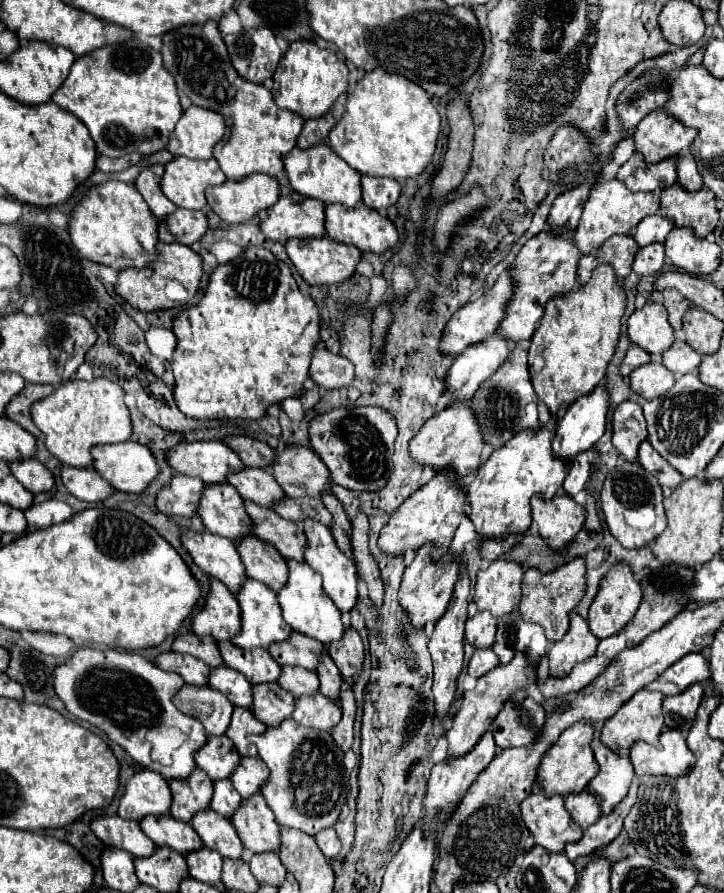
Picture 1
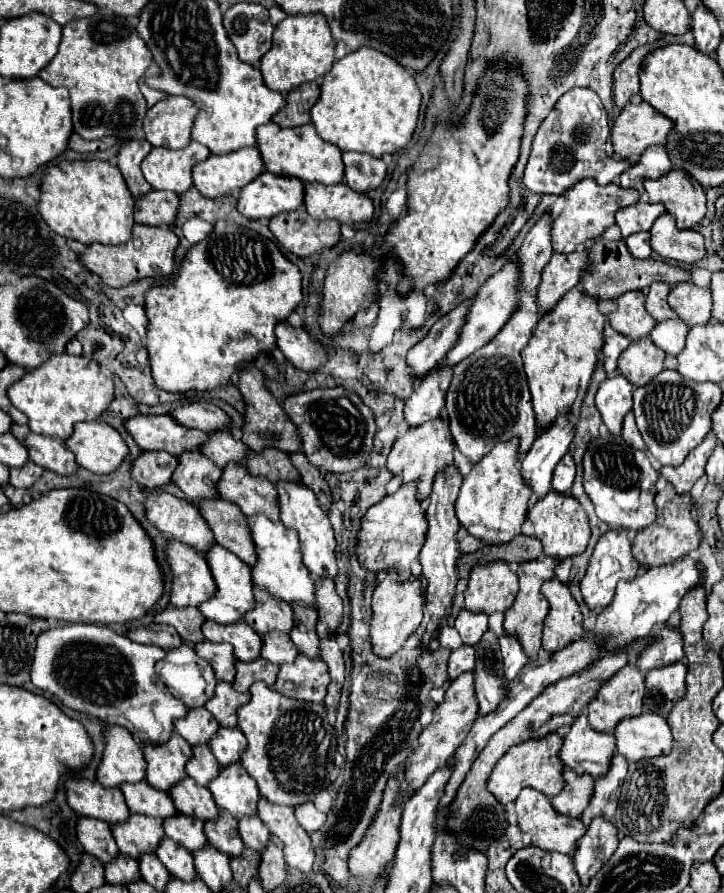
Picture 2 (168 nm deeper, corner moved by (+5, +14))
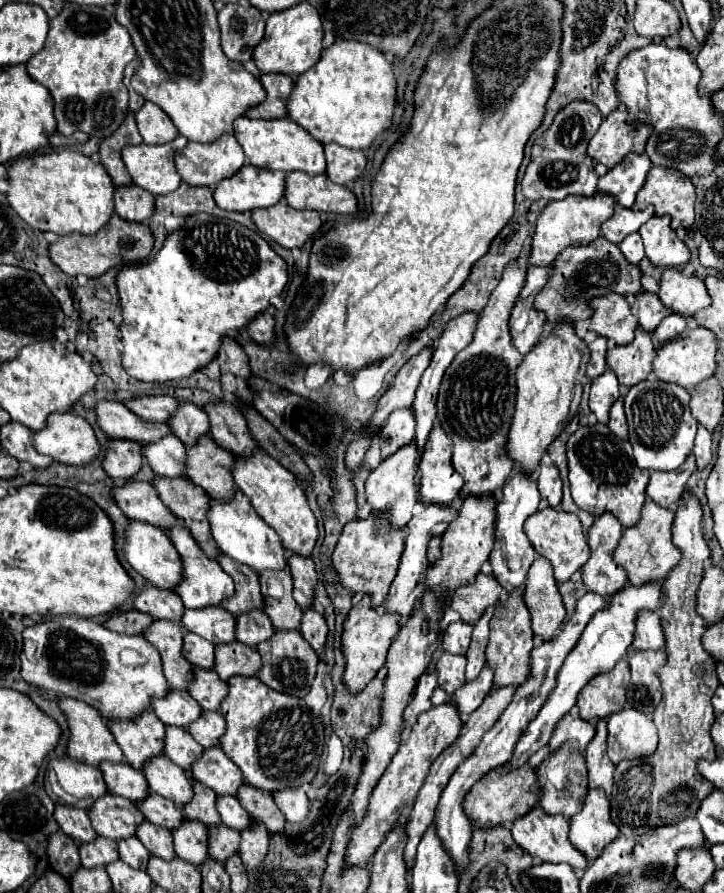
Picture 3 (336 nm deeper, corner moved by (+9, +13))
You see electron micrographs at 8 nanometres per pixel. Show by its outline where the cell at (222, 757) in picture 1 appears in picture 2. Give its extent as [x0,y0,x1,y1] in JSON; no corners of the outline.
[175,710,219,746]

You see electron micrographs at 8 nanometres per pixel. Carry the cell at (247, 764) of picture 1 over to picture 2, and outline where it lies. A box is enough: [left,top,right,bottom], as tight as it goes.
[209,728,247,768]

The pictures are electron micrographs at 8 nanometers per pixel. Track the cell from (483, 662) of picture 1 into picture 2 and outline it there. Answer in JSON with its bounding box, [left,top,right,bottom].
[449,644,475,680]

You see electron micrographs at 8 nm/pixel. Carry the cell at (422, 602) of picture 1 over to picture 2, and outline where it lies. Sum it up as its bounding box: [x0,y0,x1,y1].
[371,568,425,656]

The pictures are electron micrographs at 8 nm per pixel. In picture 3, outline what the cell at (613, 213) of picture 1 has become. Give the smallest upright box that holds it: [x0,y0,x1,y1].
[529,195,615,267]

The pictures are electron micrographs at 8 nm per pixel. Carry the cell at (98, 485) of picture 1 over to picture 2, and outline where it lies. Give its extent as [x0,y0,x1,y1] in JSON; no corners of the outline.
[25,434,79,476]

